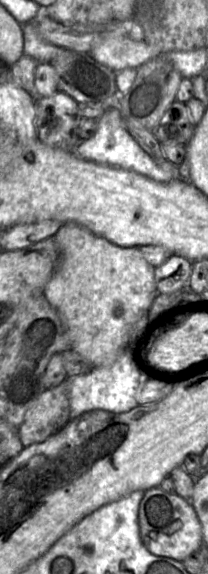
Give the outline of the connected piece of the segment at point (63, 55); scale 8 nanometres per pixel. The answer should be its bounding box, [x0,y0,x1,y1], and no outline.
[49,48,116,103]

